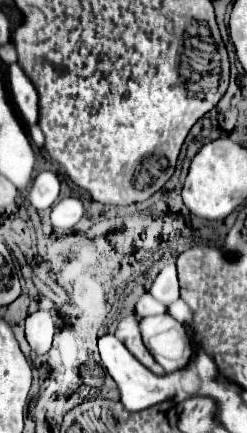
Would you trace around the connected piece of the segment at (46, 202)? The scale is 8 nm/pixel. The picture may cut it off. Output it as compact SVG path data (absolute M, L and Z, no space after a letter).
M42 171L38 173L38 177L32 183L30 189L30 203L40 211L40 209L48 209L56 203L60 195L60 179L54 171Z

